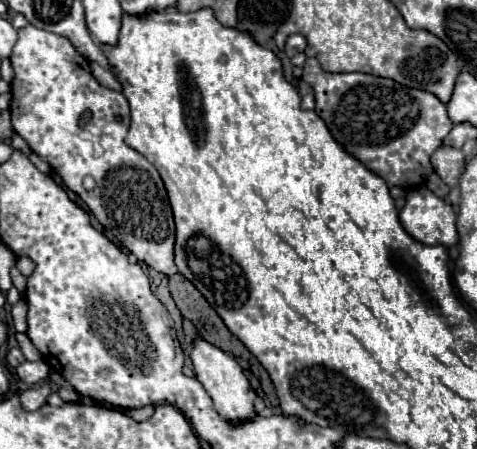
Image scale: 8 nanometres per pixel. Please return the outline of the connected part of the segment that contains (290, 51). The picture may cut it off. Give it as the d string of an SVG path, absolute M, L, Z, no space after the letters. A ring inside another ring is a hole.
M290 35L286 39L286 55L288 57L294 57L296 53L300 53L304 49L306 49L306 39L302 35Z

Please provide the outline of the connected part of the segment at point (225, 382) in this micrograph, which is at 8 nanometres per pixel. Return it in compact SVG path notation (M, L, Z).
M196 339L194 349L192 349L192 363L194 363L194 373L196 379L202 383L202 387L208 391L208 395L214 401L214 409L218 411L218 415L228 421L228 423L244 423L246 419L254 419L256 411L254 411L254 399L256 393L250 387L250 381L246 379L246 375L242 373L242 367L236 363L236 359L228 353L224 353L222 349L206 343L204 339Z

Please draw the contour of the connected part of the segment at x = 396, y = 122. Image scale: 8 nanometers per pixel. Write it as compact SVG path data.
M306 59L302 79L314 89L316 113L332 137L354 159L382 177L388 187L414 187L434 171L430 155L452 129L446 107L438 97L366 73L328 73L316 59Z

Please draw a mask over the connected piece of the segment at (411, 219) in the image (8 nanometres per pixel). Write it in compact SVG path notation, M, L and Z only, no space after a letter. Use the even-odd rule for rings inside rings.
M428 187L414 189L400 211L402 227L424 245L452 247L458 243L456 213Z

